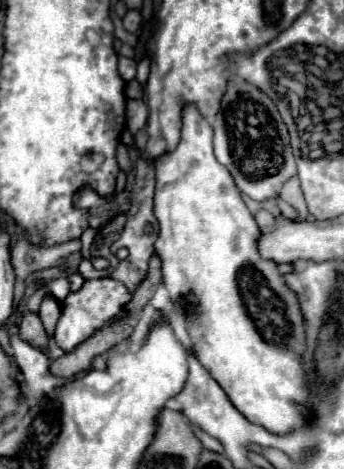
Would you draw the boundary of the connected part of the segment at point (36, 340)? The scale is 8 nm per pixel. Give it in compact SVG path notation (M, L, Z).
M25 310L21 316L21 324L19 324L19 334L25 342L35 344L35 346L47 346L47 332L39 320L39 316L31 310Z

